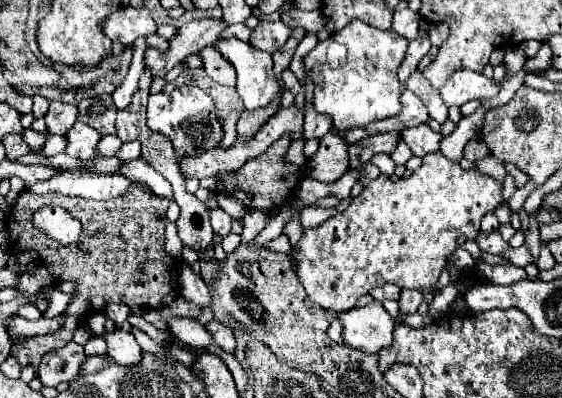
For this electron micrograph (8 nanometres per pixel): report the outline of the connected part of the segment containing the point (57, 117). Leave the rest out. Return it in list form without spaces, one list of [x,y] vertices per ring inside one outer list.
[[[49,102],[49,110],[45,114],[45,124],[49,134],[65,134],[69,126],[77,120],[77,106],[65,102]]]

